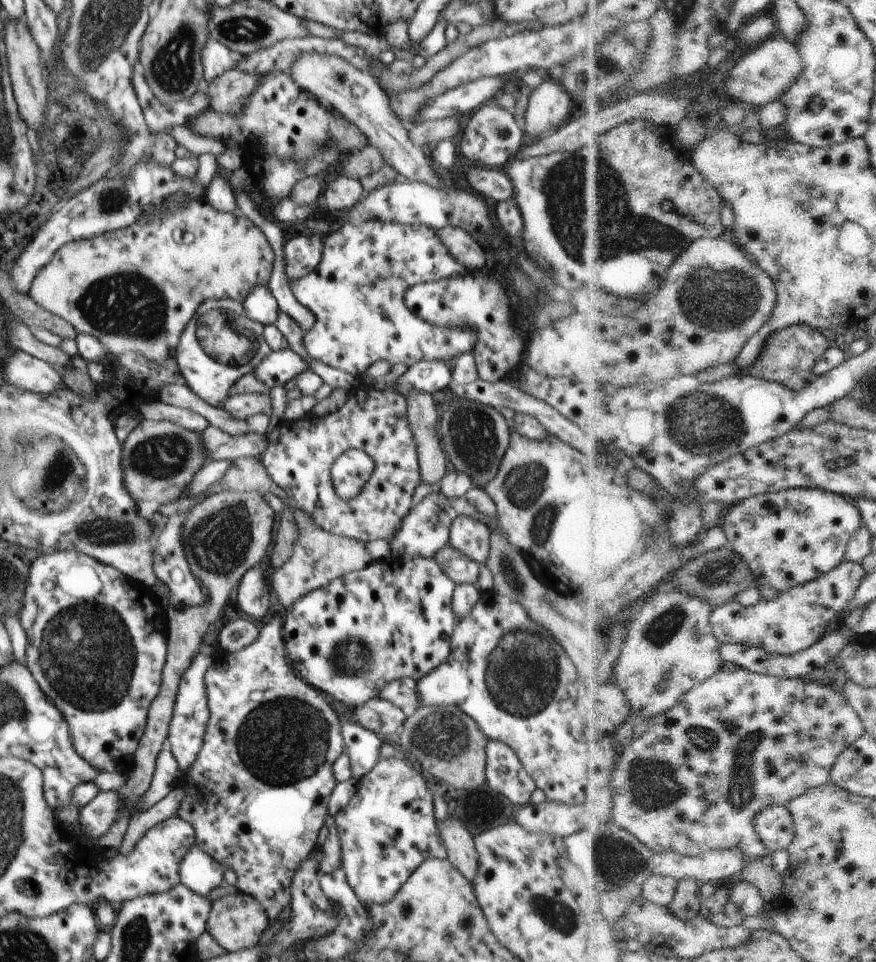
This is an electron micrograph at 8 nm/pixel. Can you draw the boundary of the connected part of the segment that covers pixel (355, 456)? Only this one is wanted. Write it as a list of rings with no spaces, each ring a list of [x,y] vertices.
[[[349,449],[330,464],[331,481],[340,499],[354,498],[368,482],[374,460],[364,450]]]

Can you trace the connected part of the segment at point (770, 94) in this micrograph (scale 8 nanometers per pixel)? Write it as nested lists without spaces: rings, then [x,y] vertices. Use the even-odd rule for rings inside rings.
[[[768,39],[762,46],[754,48],[731,70],[726,80],[728,94],[733,100],[748,107],[767,107],[777,101],[797,83],[805,71],[806,60],[801,48],[788,39]]]

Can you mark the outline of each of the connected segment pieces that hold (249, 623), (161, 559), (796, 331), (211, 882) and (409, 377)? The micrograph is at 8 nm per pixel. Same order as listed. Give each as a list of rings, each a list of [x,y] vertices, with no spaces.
[[[241,615],[239,619],[223,624],[219,630],[218,649],[231,653],[242,650],[252,644],[258,635],[256,622]]]
[[[184,514],[174,515],[168,519],[166,526],[159,535],[158,541],[153,541],[153,569],[157,580],[168,585],[171,592],[169,606],[176,608],[203,606],[204,594],[202,588],[192,574],[188,561],[185,557],[181,538],[183,535]]]
[[[808,323],[795,324],[771,336],[758,362],[743,370],[744,375],[750,375],[769,381],[776,381],[794,389],[806,388],[814,382],[815,368],[829,351],[830,340],[822,329]]]
[[[194,846],[182,859],[179,875],[184,886],[206,897],[211,890],[224,881],[225,868],[198,846]]]
[[[452,359],[417,361],[408,367],[403,377],[394,384],[394,391],[404,397],[412,390],[430,395],[441,391],[452,382],[453,364]]]

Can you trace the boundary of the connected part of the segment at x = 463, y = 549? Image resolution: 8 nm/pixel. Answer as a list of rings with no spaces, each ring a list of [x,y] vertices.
[[[459,516],[449,530],[449,544],[478,564],[486,564],[490,550],[490,528],[472,517]]]

